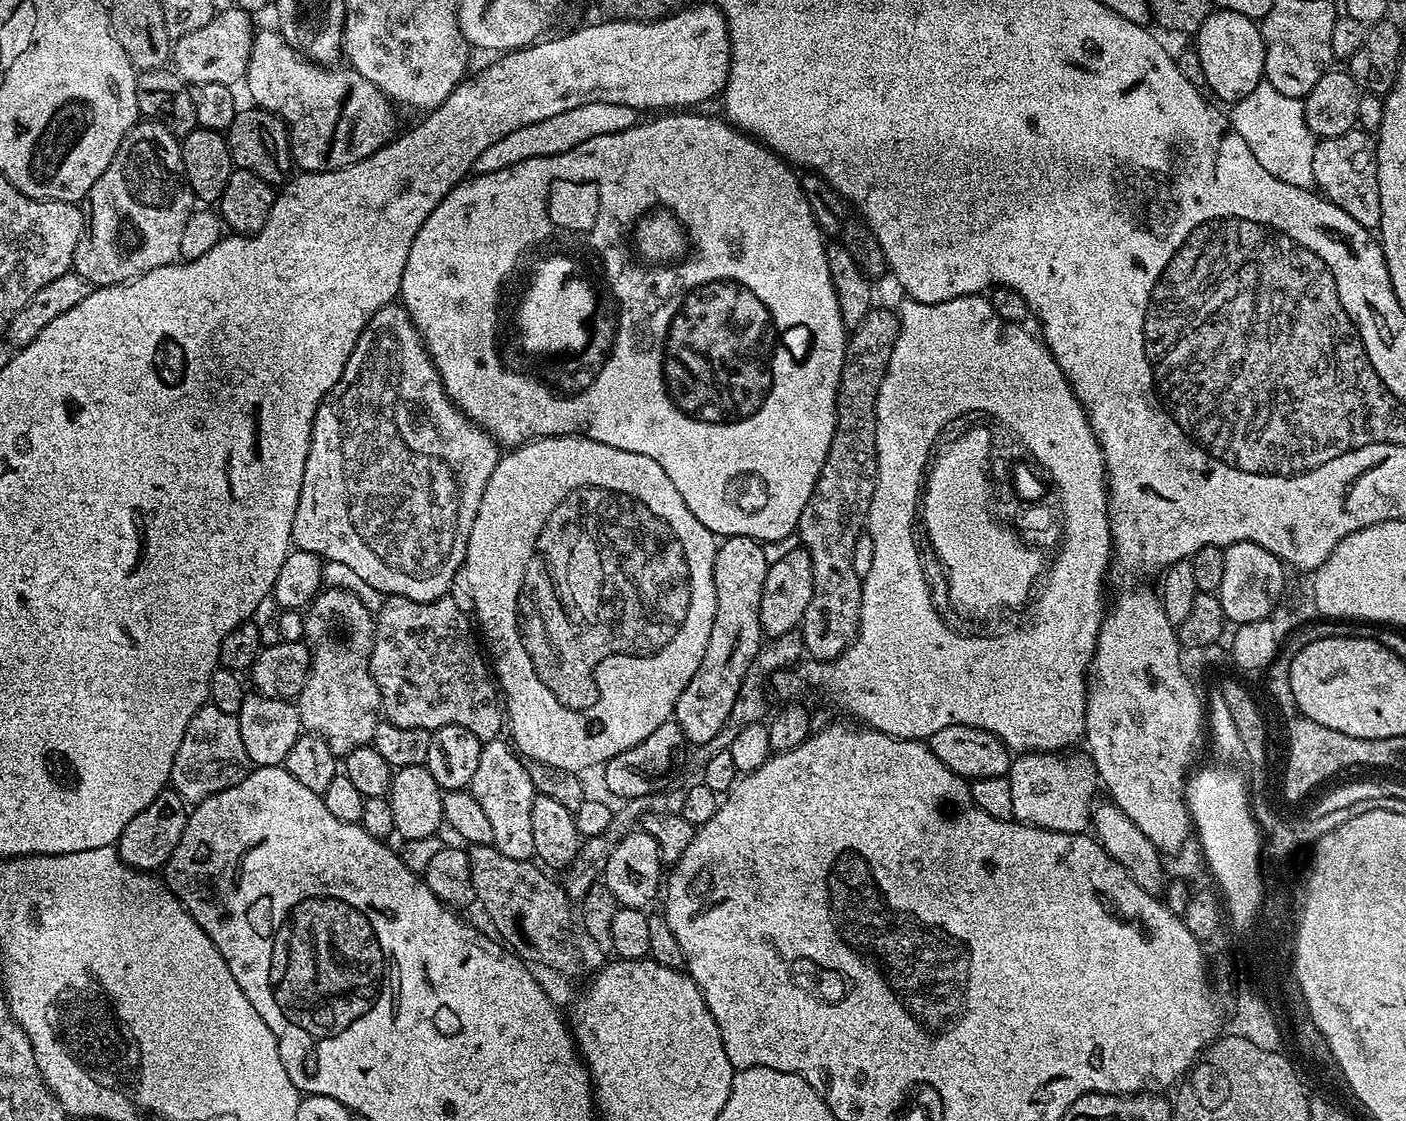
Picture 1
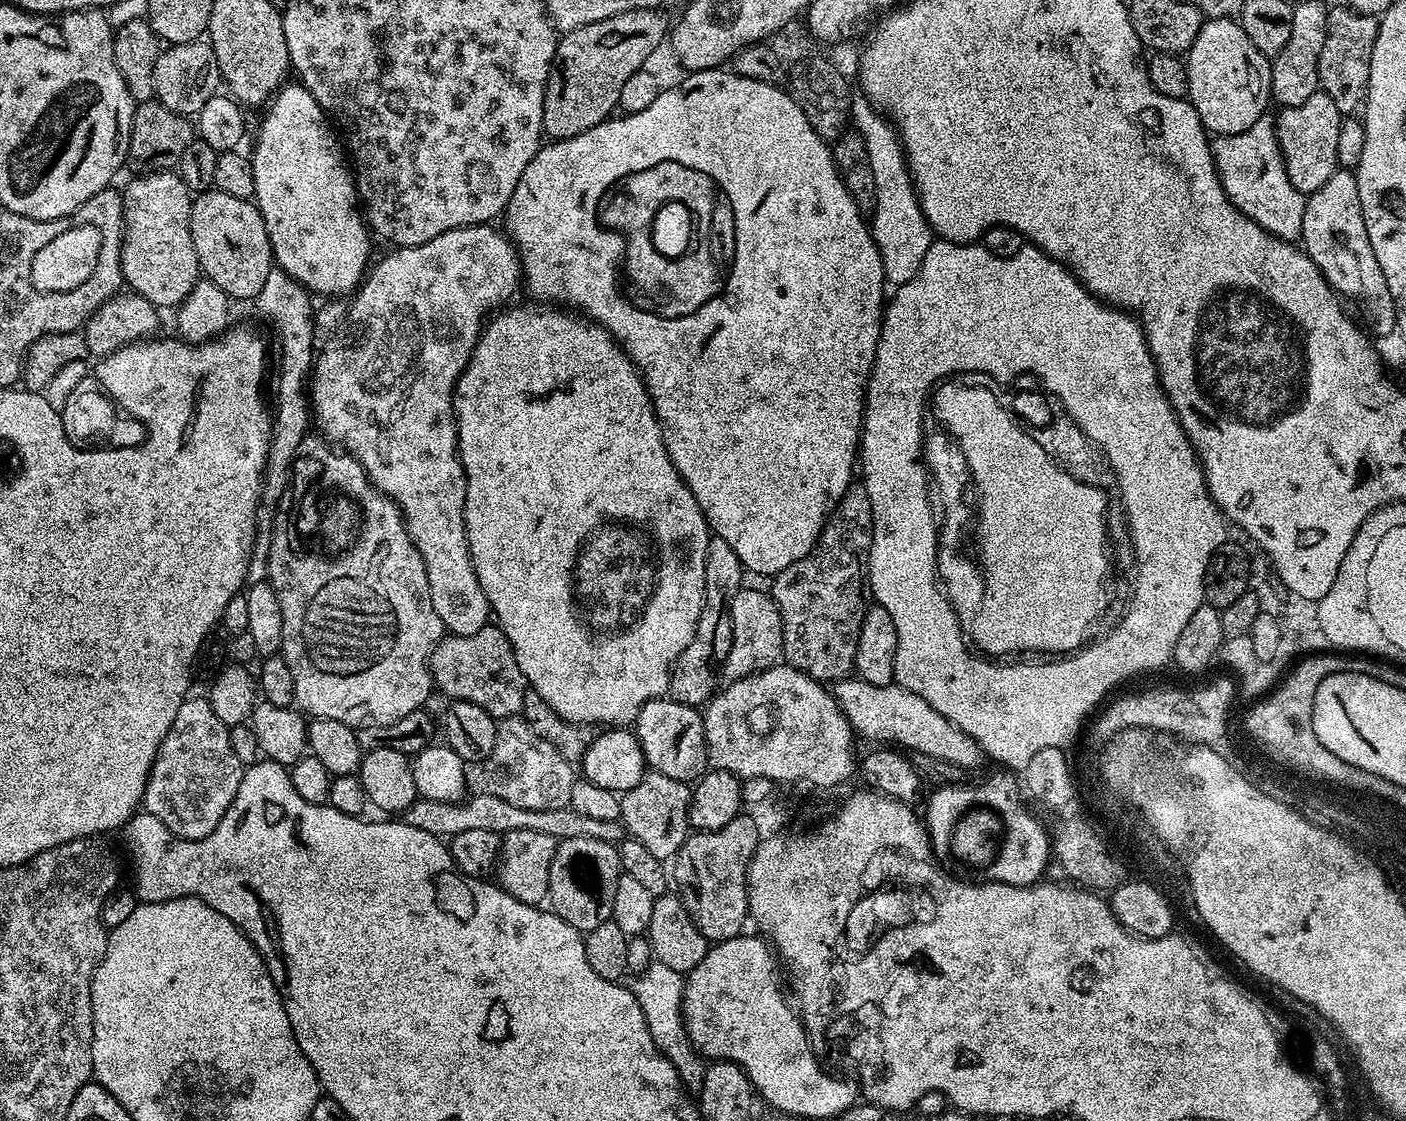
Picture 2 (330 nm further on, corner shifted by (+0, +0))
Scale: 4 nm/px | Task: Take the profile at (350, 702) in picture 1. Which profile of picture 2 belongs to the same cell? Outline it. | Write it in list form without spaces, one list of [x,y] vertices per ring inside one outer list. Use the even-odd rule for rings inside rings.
[[[323,435],[305,436],[296,451],[292,463],[292,476],[288,480],[288,491],[276,506],[276,517],[270,538],[267,583],[280,594],[282,606],[280,652],[283,653],[286,666],[290,666],[290,674],[294,678],[295,703],[309,717],[334,718],[334,722],[346,722],[346,726],[359,730],[366,726],[386,726],[390,722],[398,722],[398,718],[406,718],[406,714],[419,712],[425,707],[424,703],[427,702],[428,695],[433,695],[434,692],[428,660],[432,657],[432,649],[444,639],[446,629],[442,618],[434,614],[434,602],[430,602],[430,586],[426,566],[422,562],[422,554],[418,554],[410,538],[408,525],[404,522],[400,507],[389,496],[376,489],[356,457],[343,450],[334,450],[333,445]]]

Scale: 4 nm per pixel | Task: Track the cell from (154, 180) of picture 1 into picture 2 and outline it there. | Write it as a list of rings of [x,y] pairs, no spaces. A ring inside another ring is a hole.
[[[161,170],[140,174],[137,180],[129,182],[128,189],[123,189],[122,195],[124,197],[124,241],[120,247],[120,265],[122,266],[125,285],[127,285],[131,291],[142,294],[142,298],[146,298],[150,303],[156,305],[157,309],[175,309],[184,301],[186,294],[190,294],[190,290],[202,276],[200,263],[198,262],[198,254],[194,250],[194,238],[190,238],[190,210],[192,209],[192,201],[194,199],[193,193],[188,191],[186,182],[182,182],[182,178],[175,171]]]

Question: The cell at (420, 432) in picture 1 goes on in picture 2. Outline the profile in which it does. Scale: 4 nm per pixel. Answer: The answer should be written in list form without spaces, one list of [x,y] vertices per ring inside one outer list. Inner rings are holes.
[[[491,223],[471,224],[465,228],[446,230],[446,234],[438,234],[438,238],[430,238],[430,242],[422,242],[422,246],[396,248],[389,256],[371,265],[358,291],[351,297],[348,313],[342,326],[319,349],[310,373],[310,412],[314,417],[321,433],[333,445],[344,449],[347,444],[352,446],[351,455],[356,457],[369,479],[375,484],[379,492],[389,496],[400,507],[404,515],[404,522],[408,525],[408,533],[418,550],[422,554],[422,562],[426,566],[428,585],[430,586],[430,602],[434,602],[434,614],[442,618],[445,629],[453,636],[469,636],[478,634],[478,630],[489,627],[490,609],[488,599],[478,582],[478,574],[472,565],[472,555],[468,549],[468,531],[464,521],[464,507],[466,506],[466,474],[460,461],[460,443],[456,437],[456,412],[452,409],[452,395],[456,392],[458,378],[464,372],[469,358],[472,357],[474,346],[484,331],[486,317],[493,310],[499,309],[516,292],[516,283],[521,283],[520,253],[515,244],[503,231],[500,232]]]

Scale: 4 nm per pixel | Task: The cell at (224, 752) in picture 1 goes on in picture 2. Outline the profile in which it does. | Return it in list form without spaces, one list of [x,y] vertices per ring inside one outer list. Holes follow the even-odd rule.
[[[189,695],[178,706],[178,714],[162,746],[158,746],[156,761],[144,787],[143,811],[149,812],[176,836],[184,840],[206,838],[222,822],[222,814],[238,794],[245,765],[238,762],[234,746],[230,746],[229,725],[214,714],[210,702],[203,695]]]

